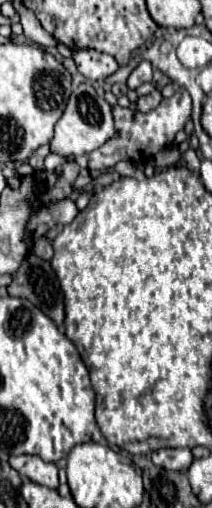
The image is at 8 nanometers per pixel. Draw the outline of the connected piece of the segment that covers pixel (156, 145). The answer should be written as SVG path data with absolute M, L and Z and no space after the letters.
M179 87L173 97L169 99L163 99L159 103L159 107L155 107L153 111L149 113L141 113L141 111L131 111L129 107L119 107L115 105L113 107L113 117L115 117L115 129L117 129L117 135L111 137L105 145L101 145L99 149L91 151L91 153L85 154L82 157L76 158L77 163L82 169L89 169L89 171L107 171L111 167L115 167L117 161L123 161L123 159L129 159L133 163L139 163L139 161L145 161L147 157L153 157L157 155L163 147L171 145L175 141L175 135L177 131L181 131L187 123L191 115L191 97L189 93Z

